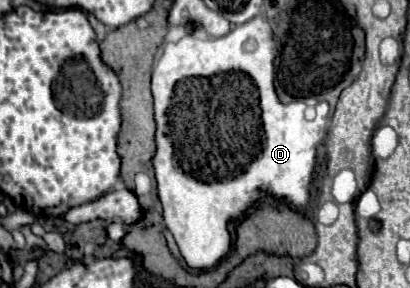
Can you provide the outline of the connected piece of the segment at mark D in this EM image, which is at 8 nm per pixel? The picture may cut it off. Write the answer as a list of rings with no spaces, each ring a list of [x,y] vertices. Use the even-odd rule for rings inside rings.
[[[255,16],[253,20],[235,26],[227,36],[217,38],[217,40],[199,40],[193,36],[185,36],[177,44],[165,44],[163,58],[157,60],[153,66],[153,80],[151,80],[151,90],[155,98],[155,120],[157,120],[157,132],[155,132],[155,142],[157,142],[157,152],[153,156],[153,166],[155,166],[155,176],[157,176],[157,186],[159,186],[159,200],[163,204],[163,218],[165,226],[171,230],[175,236],[175,242],[181,250],[181,256],[193,270],[207,270],[213,268],[231,248],[231,234],[229,234],[229,222],[237,220],[253,202],[257,202],[263,194],[271,194],[275,198],[287,200],[293,208],[303,208],[309,202],[309,184],[311,176],[315,170],[315,156],[317,156],[317,144],[323,142],[325,138],[325,126],[329,122],[329,104],[321,102],[317,106],[317,116],[315,120],[305,120],[305,104],[303,100],[295,100],[289,104],[281,104],[275,94],[275,60],[277,56],[277,42],[273,38],[273,30],[267,24],[265,18]]]

